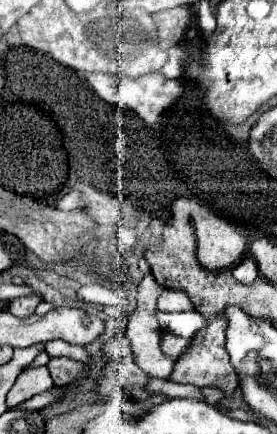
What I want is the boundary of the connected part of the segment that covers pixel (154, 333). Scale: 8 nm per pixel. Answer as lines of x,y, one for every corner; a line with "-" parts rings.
146,274
140,280
138,286
138,310
134,314
130,314
130,322
128,322
128,338
130,338
130,346
134,352
134,360
140,366
140,370
152,378
168,378
172,374
174,362
170,356
164,356
164,352
160,350
160,326
158,320
154,318
154,308
156,308
156,298
160,296
164,288
152,278
152,274

